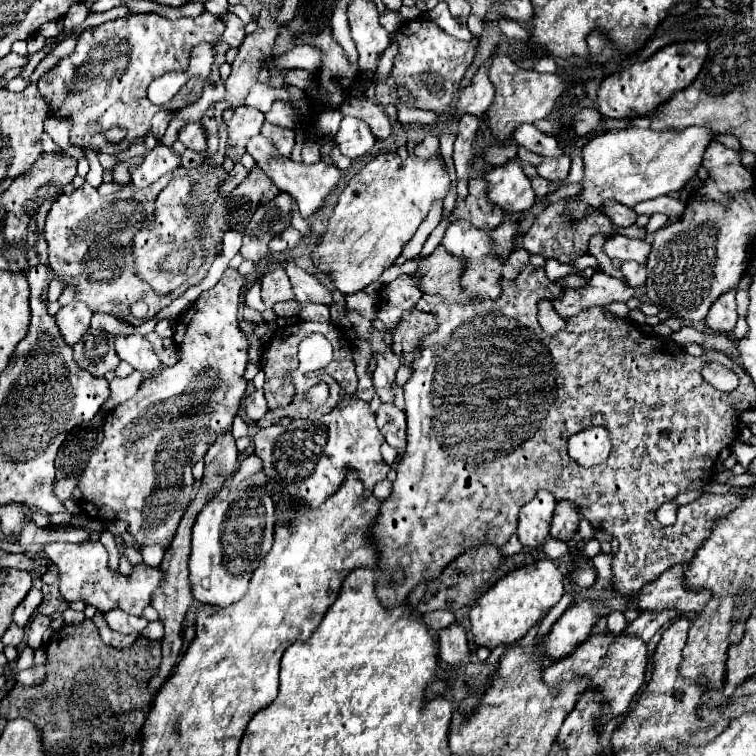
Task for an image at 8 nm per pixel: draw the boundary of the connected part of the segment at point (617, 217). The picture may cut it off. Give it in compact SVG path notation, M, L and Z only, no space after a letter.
M607 203L607 209L605 209L605 215L617 225L617 227L629 227L635 223L637 219L637 213L621 203Z

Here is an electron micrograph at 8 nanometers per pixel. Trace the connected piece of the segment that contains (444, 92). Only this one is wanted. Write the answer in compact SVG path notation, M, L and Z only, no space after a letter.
M413 19L405 21L393 35L391 41L399 45L399 53L393 59L391 75L375 87L375 97L381 105L397 105L399 103L399 87L405 87L413 97L413 107L423 111L433 111L437 115L445 113L459 91L459 83L473 61L477 37L465 43L449 33L445 33L437 23L429 19Z

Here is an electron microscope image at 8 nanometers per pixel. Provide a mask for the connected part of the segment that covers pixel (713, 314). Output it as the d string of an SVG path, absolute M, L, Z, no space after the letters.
M735 289L727 291L713 303L709 315L705 317L705 325L715 333L731 333L737 323L737 303L735 303Z

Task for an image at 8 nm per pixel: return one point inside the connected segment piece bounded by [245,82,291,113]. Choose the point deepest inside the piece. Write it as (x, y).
(260, 96)

